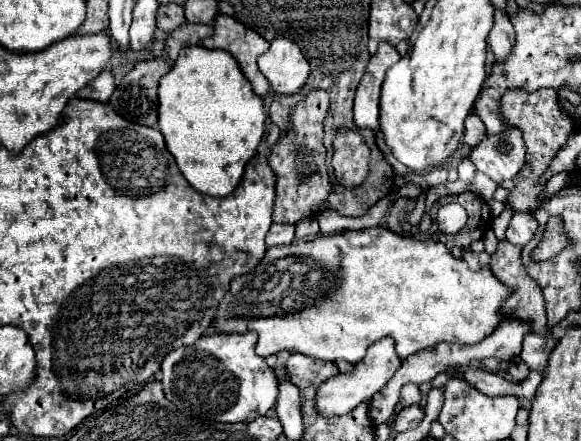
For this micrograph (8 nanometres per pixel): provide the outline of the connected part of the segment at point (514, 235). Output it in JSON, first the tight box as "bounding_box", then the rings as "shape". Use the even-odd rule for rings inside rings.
{"bounding_box":[506,211,538,247],"shape":[[[518,211],[518,213],[514,213],[514,217],[512,217],[512,221],[510,221],[508,229],[506,229],[506,239],[510,243],[522,247],[532,239],[536,227],[538,227],[538,223],[536,223],[532,213],[520,213]]]}

